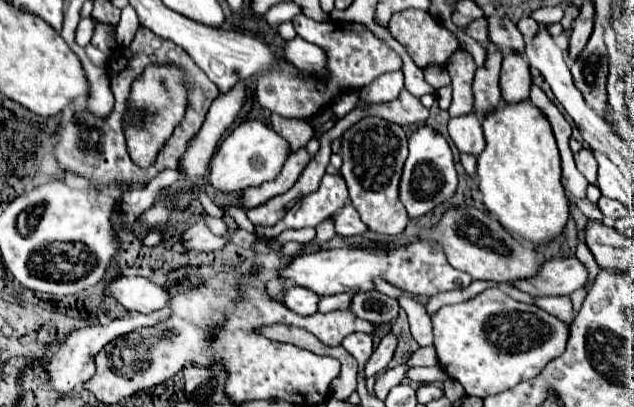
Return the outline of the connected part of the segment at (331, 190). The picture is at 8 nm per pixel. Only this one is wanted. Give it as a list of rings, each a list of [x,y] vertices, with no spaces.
[[[323,175],[321,187],[301,201],[297,201],[287,215],[275,223],[273,227],[259,229],[267,237],[277,237],[285,229],[303,229],[303,227],[317,227],[327,217],[333,217],[341,207],[349,201],[347,185],[341,175]]]

